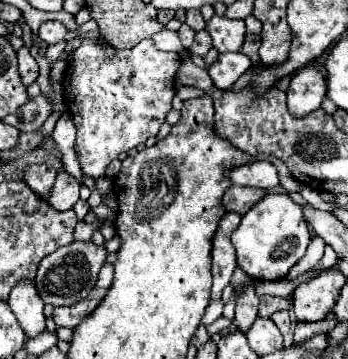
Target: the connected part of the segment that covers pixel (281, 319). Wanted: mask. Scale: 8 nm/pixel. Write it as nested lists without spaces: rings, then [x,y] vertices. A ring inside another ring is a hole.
[[[278,311],[278,313],[274,313],[270,319],[276,323],[276,327],[278,327],[284,335],[290,331],[290,313],[288,313],[288,311]]]

